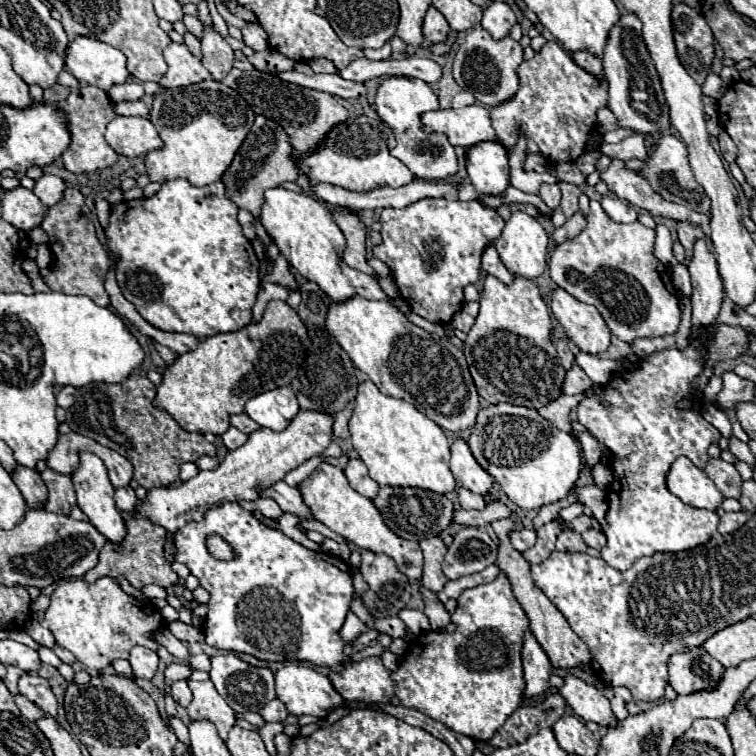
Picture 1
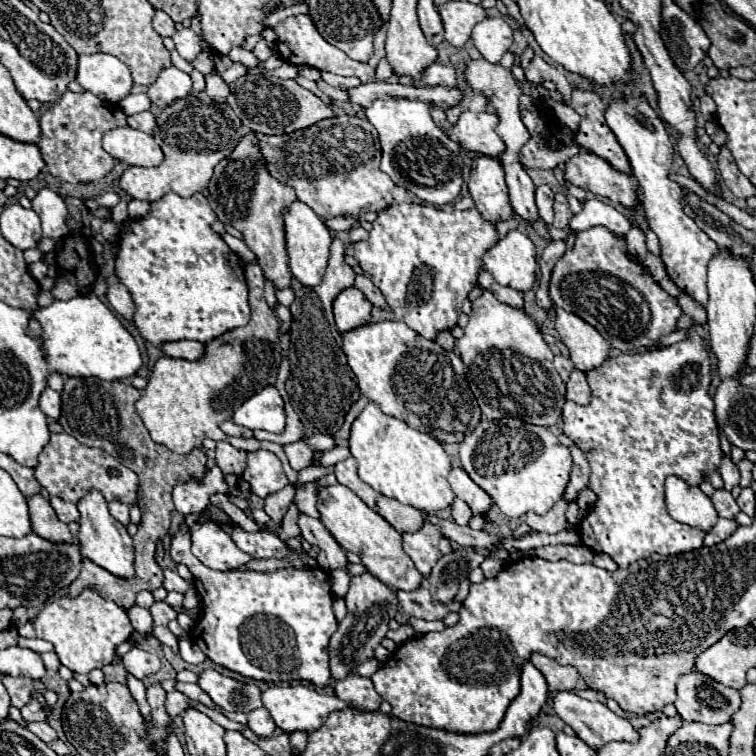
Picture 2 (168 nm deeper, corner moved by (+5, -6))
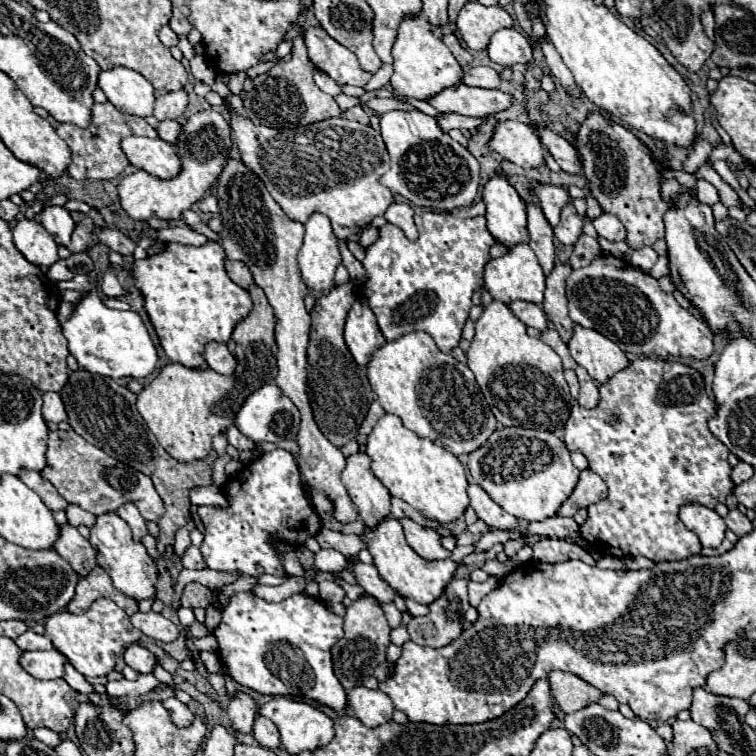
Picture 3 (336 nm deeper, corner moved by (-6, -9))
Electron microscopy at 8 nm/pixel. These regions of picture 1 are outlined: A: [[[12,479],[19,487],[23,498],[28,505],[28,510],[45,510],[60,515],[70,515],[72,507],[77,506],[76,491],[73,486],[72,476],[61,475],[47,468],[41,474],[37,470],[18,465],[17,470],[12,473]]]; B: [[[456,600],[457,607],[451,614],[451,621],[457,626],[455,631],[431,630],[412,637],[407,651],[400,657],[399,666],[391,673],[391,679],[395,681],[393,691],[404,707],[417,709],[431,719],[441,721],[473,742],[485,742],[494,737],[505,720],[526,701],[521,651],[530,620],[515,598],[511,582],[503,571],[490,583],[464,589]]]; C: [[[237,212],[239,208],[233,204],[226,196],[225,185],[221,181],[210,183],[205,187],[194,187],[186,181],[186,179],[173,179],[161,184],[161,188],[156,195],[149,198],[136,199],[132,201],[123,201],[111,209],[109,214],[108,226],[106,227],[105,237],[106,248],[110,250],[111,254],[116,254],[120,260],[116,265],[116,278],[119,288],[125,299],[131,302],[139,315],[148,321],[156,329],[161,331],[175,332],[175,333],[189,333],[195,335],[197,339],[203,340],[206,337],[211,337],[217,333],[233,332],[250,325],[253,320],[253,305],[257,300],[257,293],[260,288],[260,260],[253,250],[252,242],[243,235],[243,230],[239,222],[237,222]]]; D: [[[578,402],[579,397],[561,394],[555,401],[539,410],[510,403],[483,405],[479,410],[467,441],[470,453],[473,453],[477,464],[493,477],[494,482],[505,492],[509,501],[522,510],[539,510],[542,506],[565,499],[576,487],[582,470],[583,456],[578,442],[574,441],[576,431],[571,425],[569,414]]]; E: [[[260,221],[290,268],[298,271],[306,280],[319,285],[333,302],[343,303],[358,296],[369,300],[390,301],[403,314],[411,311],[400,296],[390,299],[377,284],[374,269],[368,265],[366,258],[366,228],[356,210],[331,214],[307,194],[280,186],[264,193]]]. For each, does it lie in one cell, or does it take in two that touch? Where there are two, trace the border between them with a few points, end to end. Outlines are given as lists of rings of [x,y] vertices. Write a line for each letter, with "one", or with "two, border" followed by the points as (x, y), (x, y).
A: two, border (41, 474), (40, 476), (47, 490), (44, 509)
B: one
C: one
D: two, border (538, 410), (544, 418), (573, 436)
E: two, border (332, 214), (332, 219), (345, 240), (340, 254), (341, 260), (349, 267), (373, 276)

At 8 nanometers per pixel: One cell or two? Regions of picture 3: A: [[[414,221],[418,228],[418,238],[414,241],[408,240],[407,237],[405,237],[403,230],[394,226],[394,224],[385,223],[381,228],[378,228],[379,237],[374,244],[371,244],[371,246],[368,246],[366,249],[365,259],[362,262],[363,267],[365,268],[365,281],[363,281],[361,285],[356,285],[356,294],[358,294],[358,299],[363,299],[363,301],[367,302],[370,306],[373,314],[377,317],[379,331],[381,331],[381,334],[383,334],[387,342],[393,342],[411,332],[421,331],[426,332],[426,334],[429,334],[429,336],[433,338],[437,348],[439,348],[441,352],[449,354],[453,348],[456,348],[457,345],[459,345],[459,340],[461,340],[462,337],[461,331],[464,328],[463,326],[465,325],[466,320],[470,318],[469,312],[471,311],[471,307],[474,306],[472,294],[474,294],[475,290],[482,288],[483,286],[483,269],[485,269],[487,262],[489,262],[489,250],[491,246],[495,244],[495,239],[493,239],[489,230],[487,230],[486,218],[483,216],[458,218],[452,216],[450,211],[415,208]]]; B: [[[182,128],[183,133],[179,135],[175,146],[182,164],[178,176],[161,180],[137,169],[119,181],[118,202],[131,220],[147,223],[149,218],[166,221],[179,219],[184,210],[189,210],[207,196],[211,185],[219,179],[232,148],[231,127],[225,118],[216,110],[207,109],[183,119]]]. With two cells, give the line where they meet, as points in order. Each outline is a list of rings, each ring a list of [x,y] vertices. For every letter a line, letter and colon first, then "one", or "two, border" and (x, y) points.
A: one
B: one

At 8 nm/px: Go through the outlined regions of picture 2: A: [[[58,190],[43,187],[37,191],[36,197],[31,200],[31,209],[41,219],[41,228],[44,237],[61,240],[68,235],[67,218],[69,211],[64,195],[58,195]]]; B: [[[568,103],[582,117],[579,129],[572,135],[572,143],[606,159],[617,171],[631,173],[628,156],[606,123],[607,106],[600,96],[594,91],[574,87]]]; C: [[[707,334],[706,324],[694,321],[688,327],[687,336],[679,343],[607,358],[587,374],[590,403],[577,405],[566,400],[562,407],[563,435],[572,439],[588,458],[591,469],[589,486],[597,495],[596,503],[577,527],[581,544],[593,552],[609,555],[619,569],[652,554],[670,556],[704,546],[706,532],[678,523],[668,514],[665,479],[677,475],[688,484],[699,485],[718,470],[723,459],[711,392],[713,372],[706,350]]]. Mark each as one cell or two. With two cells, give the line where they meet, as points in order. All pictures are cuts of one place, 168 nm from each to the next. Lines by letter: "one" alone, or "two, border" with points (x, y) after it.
A: one
B: one
C: one

